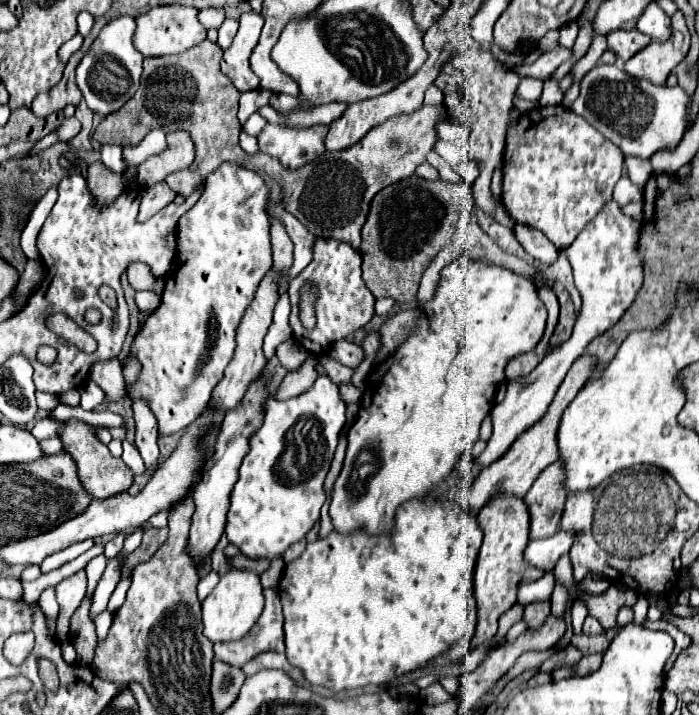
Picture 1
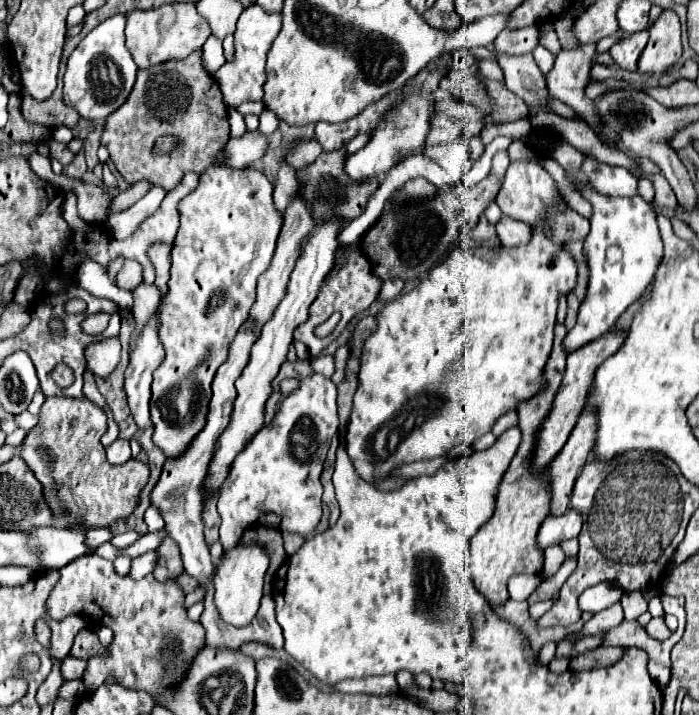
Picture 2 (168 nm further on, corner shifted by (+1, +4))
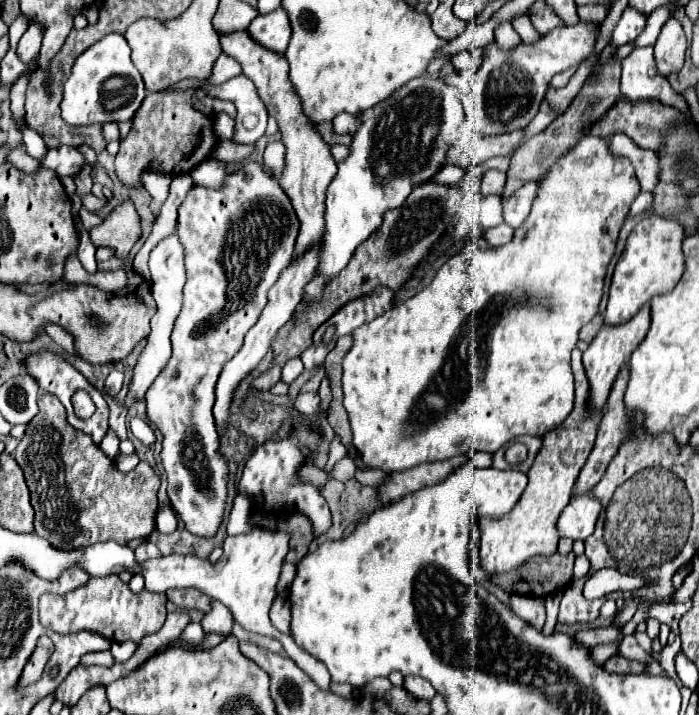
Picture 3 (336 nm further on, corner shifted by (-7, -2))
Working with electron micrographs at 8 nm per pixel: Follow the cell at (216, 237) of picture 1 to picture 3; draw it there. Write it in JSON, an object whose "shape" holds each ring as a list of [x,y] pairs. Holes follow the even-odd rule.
{"shape":[[[245,162],[239,172],[229,174],[227,184],[221,190],[193,186],[179,206],[177,226],[177,236],[185,248],[187,268],[183,310],[171,334],[173,356],[145,394],[145,402],[147,418],[163,434],[161,458],[169,480],[171,506],[185,522],[189,532],[197,536],[213,536],[223,518],[229,472],[225,458],[219,454],[219,436],[213,420],[215,384],[223,366],[239,352],[239,348],[243,346],[243,336],[257,322],[261,310],[265,308],[269,288],[279,280],[283,268],[291,264],[291,254],[299,232],[299,220],[277,180],[257,162]]]}

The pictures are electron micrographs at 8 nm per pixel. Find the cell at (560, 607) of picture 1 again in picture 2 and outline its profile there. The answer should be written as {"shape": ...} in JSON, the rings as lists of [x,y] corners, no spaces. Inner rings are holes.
{"shape":[[[549,546],[545,550],[545,568],[543,568],[543,574],[553,576],[561,568],[563,560],[565,560],[565,554],[563,554],[561,546]]]}

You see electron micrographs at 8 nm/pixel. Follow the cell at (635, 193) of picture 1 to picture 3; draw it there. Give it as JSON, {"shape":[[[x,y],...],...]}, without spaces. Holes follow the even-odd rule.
{"shape":[[[583,136],[565,156],[561,156],[553,168],[543,176],[539,194],[533,202],[529,218],[523,222],[521,228],[515,230],[515,240],[499,246],[499,248],[479,248],[477,242],[467,242],[465,248],[447,260],[439,272],[435,274],[433,282],[425,286],[415,296],[407,298],[405,302],[393,306],[389,312],[379,316],[377,320],[363,324],[353,332],[355,344],[343,360],[343,394],[345,394],[345,408],[349,412],[349,422],[353,430],[353,446],[357,448],[363,464],[367,468],[381,468],[385,472],[399,472],[409,470],[417,464],[447,460],[459,454],[467,454],[469,450],[485,450],[495,452],[511,438],[521,434],[543,436],[547,430],[561,424],[573,408],[573,372],[571,372],[571,350],[577,344],[579,328],[585,326],[599,310],[601,294],[603,294],[603,278],[607,272],[607,264],[615,250],[615,240],[623,218],[641,192],[639,180],[631,162],[623,156],[615,156],[607,150],[607,142],[599,136]]]}

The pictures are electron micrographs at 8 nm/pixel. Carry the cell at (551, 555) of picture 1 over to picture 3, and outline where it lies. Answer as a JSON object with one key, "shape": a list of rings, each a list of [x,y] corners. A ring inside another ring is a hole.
{"shape":[[[591,492],[581,494],[571,498],[567,508],[561,512],[559,522],[557,522],[557,532],[561,538],[571,538],[571,540],[585,540],[597,522],[601,504],[597,498],[591,496]]]}

